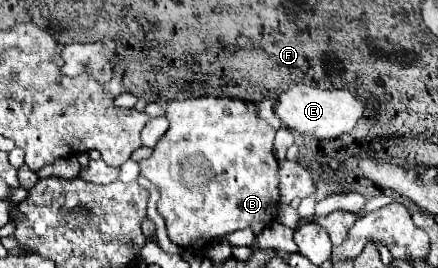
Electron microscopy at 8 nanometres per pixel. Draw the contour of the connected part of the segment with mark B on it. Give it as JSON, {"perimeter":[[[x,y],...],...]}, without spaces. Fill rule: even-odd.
{"perimeter":[[[202,96],[194,100],[170,100],[166,104],[170,128],[152,148],[152,156],[140,160],[140,174],[160,190],[158,212],[162,214],[168,238],[180,248],[206,248],[214,238],[228,236],[242,228],[262,232],[278,210],[278,162],[272,154],[276,130],[258,120],[256,108],[250,102],[236,98]]]}

